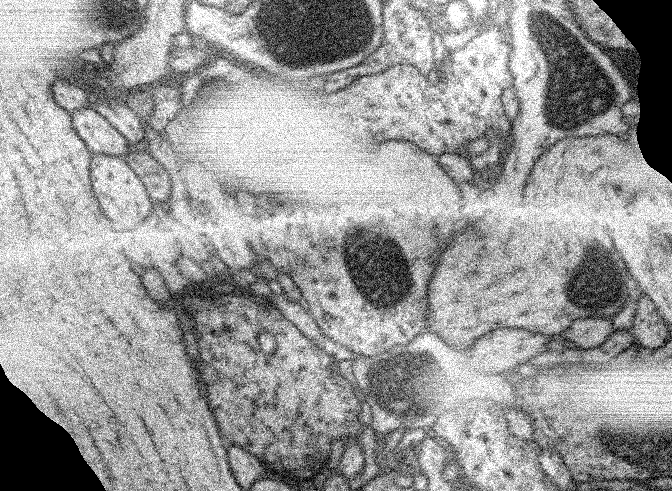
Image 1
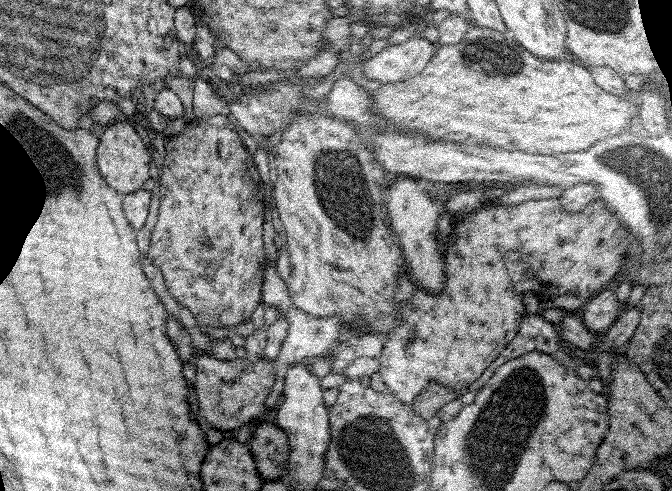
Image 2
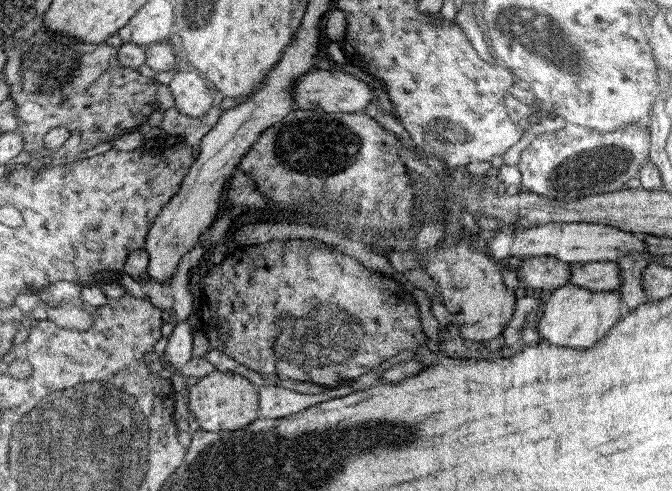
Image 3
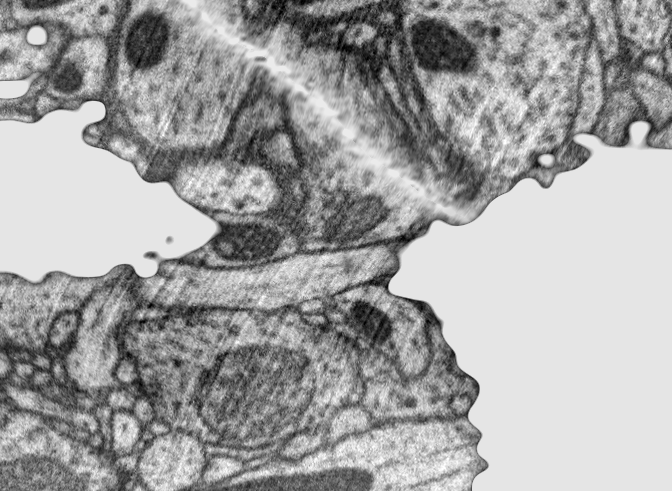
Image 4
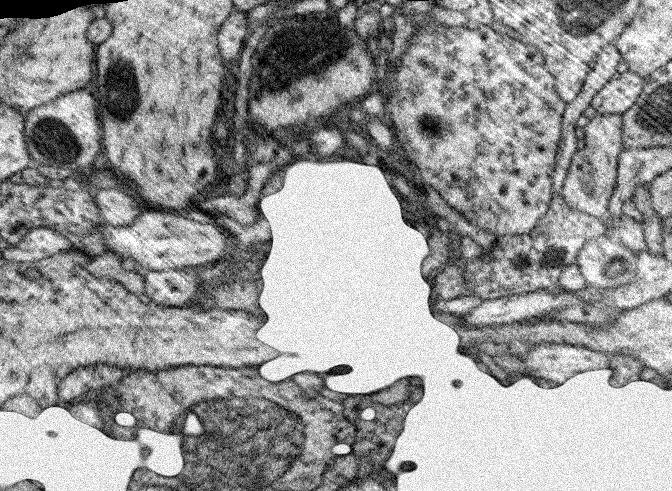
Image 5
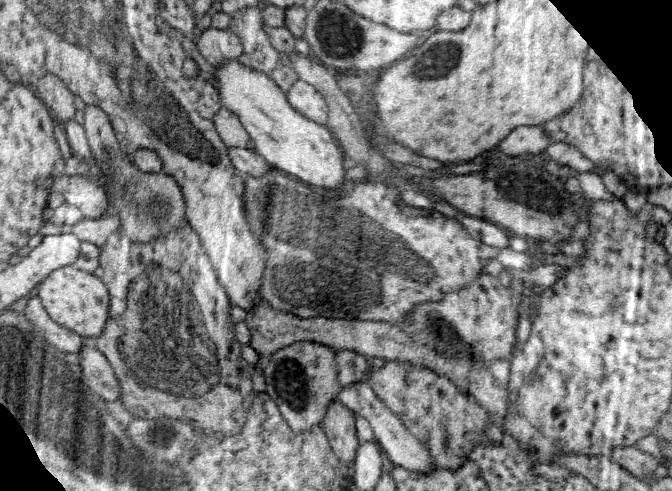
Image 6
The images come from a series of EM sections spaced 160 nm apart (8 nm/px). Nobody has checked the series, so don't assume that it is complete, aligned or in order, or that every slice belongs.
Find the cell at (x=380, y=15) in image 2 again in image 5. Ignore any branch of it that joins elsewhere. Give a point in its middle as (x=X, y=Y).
(x=15, y=209)

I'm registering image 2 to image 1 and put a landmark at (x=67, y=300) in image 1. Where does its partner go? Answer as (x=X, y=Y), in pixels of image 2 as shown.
(x=129, y=409)

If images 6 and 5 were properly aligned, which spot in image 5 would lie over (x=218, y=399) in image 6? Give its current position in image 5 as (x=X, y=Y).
(x=316, y=430)

